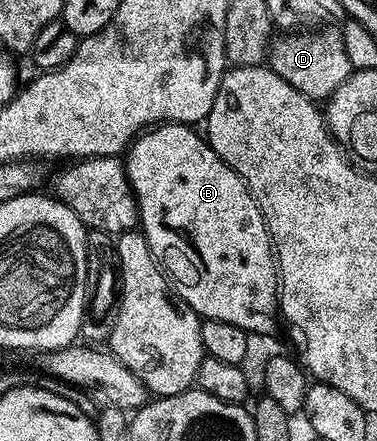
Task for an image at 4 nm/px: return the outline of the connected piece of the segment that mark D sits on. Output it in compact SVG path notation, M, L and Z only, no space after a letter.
M307 29L302 33L283 33L283 35L274 40L269 48L269 66L271 70L277 73L277 77L281 77L281 81L289 81L289 85L293 85L293 89L297 89L301 93L305 93L305 97L309 97L310 99L316 101L326 101L330 99L331 94L335 92L335 90L344 83L347 78L351 75L352 69L349 65L349 57L345 54L345 41L343 40L342 34L338 30L335 31L311 31L315 29Z

